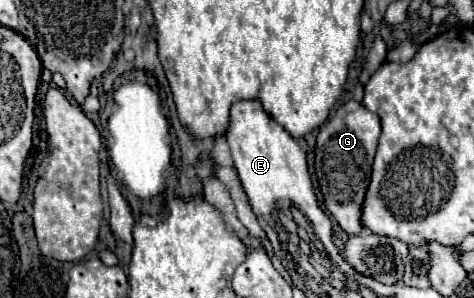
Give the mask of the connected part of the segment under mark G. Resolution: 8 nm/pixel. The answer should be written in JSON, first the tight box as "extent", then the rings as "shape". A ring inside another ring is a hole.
{"extent":[315,102,381,234],"shape":[[[345,102],[333,118],[329,118],[317,134],[315,146],[315,176],[319,190],[323,194],[323,204],[327,214],[339,224],[347,234],[359,234],[365,230],[361,220],[363,200],[371,180],[371,166],[377,150],[377,140],[381,134],[381,122],[377,114],[365,110],[359,102]]]}

